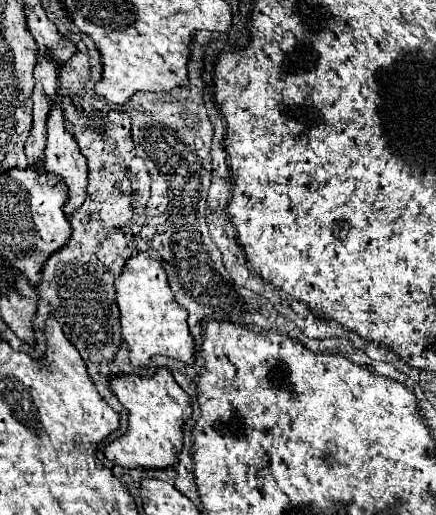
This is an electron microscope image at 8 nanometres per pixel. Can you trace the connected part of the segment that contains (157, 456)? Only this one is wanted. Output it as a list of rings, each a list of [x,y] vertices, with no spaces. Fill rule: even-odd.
[[[158,367],[152,377],[136,375],[116,375],[110,379],[110,389],[118,401],[128,409],[130,425],[124,435],[106,445],[104,455],[122,467],[144,467],[144,469],[164,469],[178,461],[182,449],[182,425],[190,417],[190,397],[174,381],[166,367]]]

